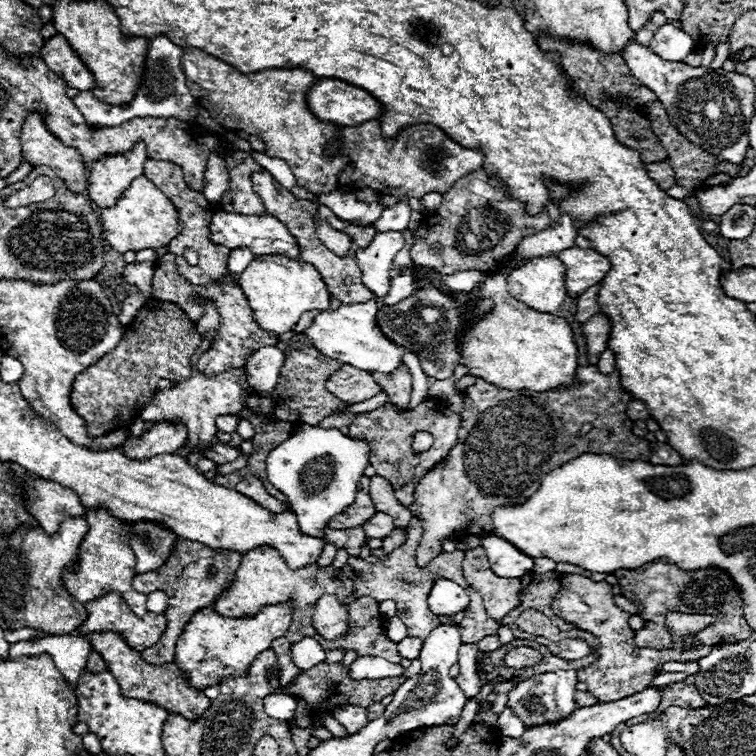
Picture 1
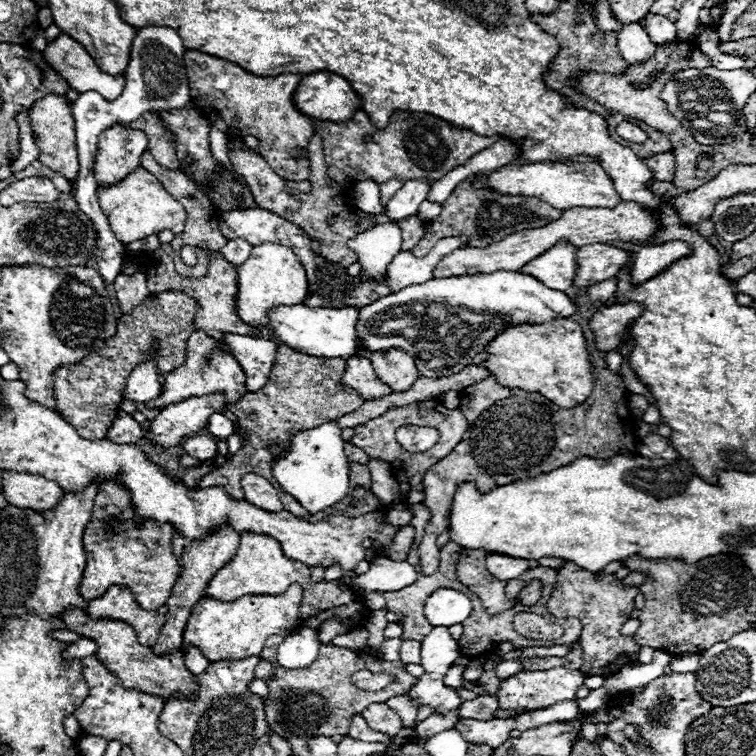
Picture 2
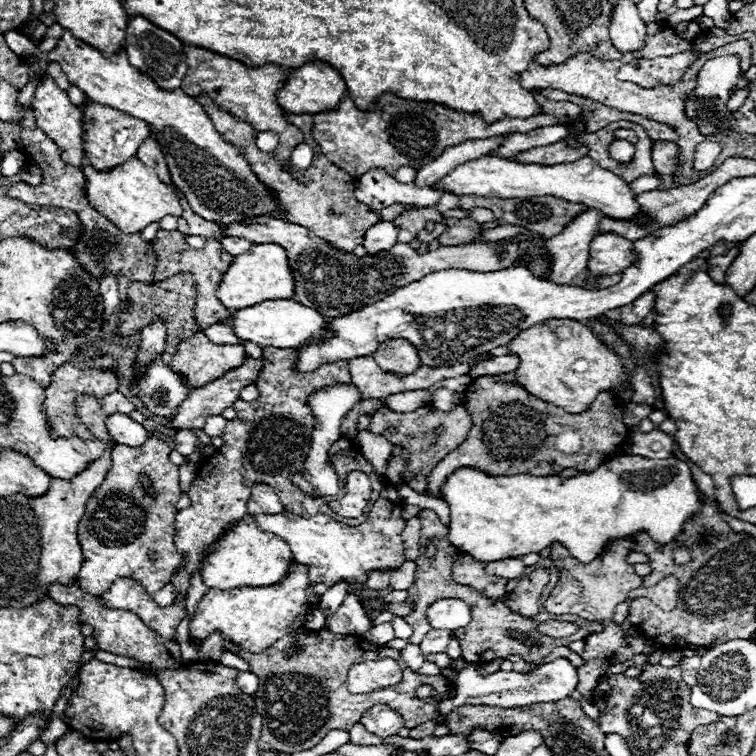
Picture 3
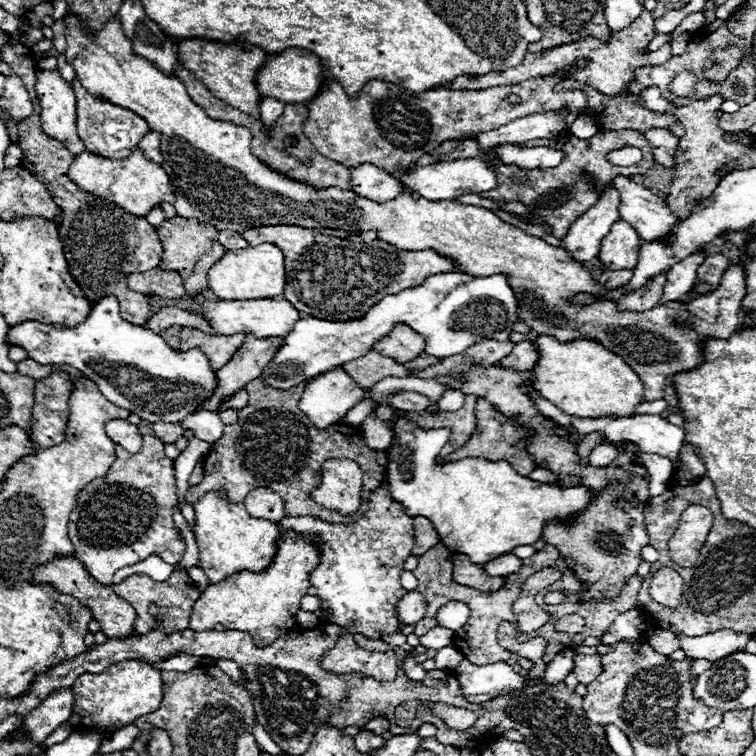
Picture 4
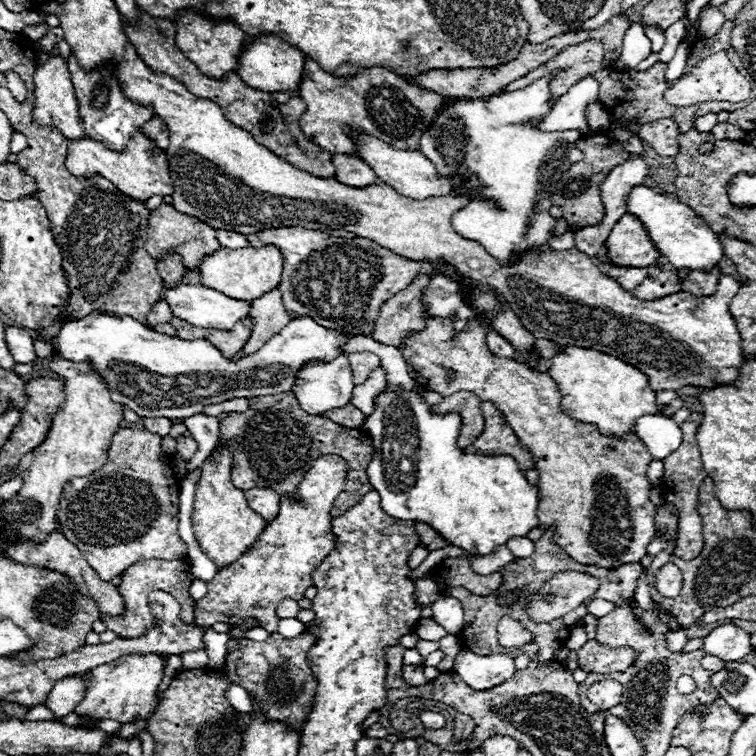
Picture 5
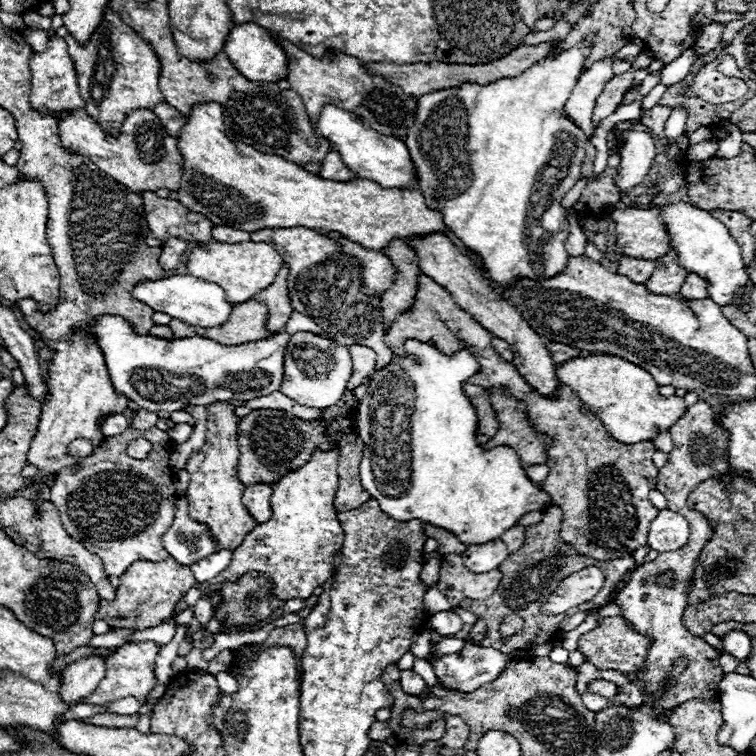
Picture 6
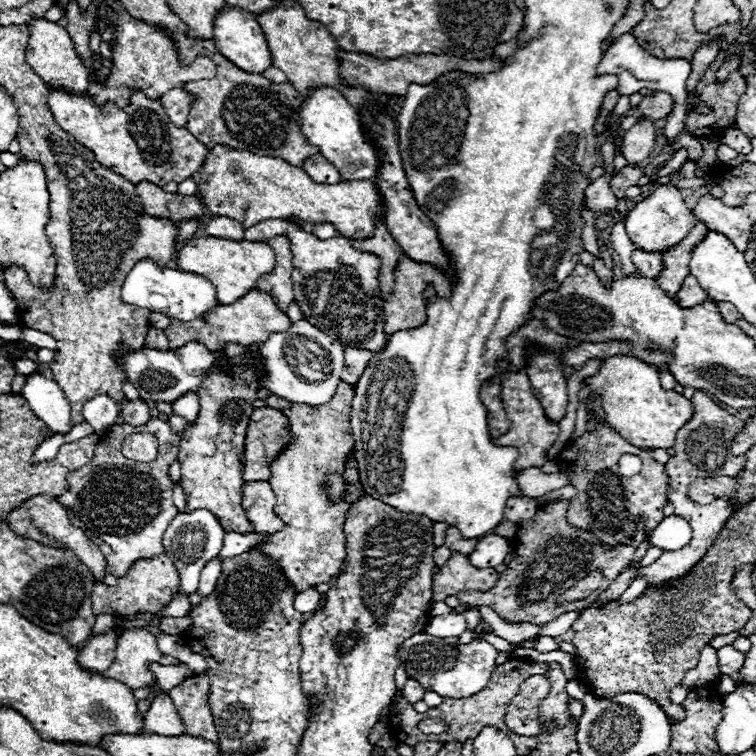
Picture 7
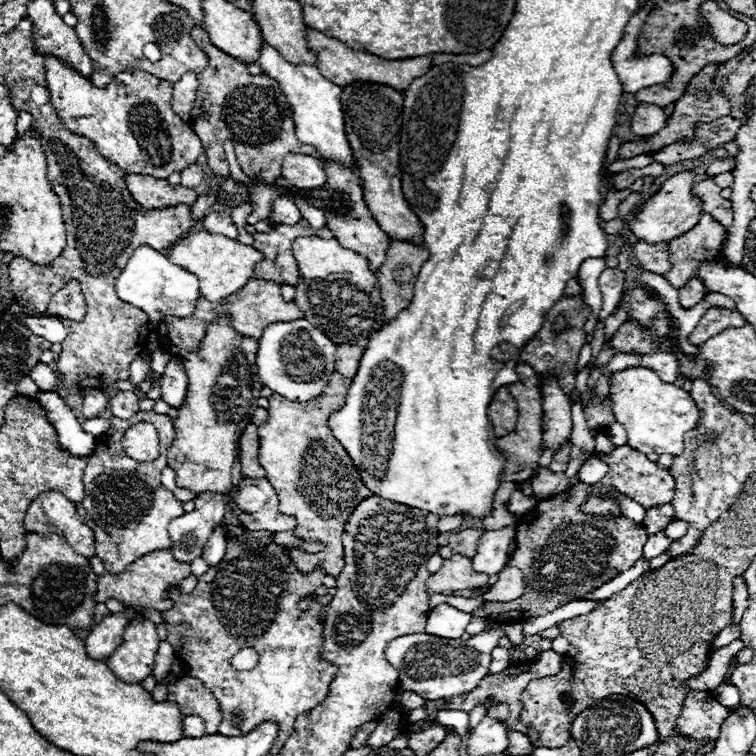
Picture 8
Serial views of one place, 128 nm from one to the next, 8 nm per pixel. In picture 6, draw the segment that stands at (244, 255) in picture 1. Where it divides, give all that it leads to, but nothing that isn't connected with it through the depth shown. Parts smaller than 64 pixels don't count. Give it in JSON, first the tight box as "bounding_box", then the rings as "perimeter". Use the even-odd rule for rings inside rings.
{"bounding_box":[212,226,250,244],"perimeter":[[[214,226],[212,236],[218,242],[232,242],[232,244],[236,244],[236,242],[248,242],[250,240],[248,232],[236,230],[236,228],[230,228],[230,226]]]}

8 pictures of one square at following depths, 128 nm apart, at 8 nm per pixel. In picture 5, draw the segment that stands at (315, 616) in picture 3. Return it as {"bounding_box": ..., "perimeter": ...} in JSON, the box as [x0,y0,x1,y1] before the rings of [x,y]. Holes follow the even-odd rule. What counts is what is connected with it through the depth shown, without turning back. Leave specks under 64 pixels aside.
{"bounding_box":[278,598,300,618],"perimeter":[[[286,598],[286,600],[282,600],[282,604],[278,606],[278,616],[280,618],[294,618],[296,614],[298,614],[298,610],[300,610],[300,606],[298,606],[298,602],[296,600],[292,600],[292,598]]]}

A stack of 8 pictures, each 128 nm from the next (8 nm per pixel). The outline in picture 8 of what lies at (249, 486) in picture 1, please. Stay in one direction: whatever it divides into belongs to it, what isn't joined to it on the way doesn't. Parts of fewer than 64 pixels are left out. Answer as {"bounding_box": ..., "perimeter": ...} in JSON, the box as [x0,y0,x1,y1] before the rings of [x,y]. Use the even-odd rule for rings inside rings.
{"bounding_box":[231,478,296,532],"perimeter":[[[244,478],[238,485],[238,488],[244,488],[246,484],[254,484],[262,488],[268,494],[268,502],[260,512],[246,514],[242,512],[235,504],[231,505],[232,510],[240,518],[240,524],[246,530],[268,530],[268,532],[288,532],[296,528],[296,522],[292,516],[284,516],[278,512],[278,496],[272,488],[272,484],[266,478]]]}

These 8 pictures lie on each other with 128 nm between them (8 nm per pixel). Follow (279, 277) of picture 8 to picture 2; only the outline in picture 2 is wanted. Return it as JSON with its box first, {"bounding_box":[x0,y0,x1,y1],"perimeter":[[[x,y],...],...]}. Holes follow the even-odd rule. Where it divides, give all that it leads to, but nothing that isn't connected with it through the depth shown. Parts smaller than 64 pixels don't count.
{"bounding_box":[146,394,224,448],"perimeter":[[[222,394],[186,398],[178,404],[170,404],[152,420],[146,438],[150,444],[162,446],[162,448],[178,446],[190,434],[200,432],[208,416],[214,412],[220,412],[222,406],[224,406]]]}

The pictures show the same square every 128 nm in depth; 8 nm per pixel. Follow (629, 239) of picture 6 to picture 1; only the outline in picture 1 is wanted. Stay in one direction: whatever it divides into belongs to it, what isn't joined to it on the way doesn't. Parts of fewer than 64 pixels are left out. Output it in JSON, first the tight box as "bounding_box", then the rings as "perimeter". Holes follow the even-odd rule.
{"bounding_box":[556,248,610,298],"perimeter":[[[570,248],[556,256],[566,266],[564,284],[570,298],[580,296],[580,292],[586,292],[592,284],[598,284],[610,270],[610,262],[592,248]]]}

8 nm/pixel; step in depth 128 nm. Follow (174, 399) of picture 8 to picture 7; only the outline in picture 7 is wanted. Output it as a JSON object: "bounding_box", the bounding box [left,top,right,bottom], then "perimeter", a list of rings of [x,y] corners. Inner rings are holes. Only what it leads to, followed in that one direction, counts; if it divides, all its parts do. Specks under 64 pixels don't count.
{"bounding_box":[172,394,198,424],"perimeter":[[[184,394],[182,398],[178,398],[174,404],[172,404],[172,410],[174,414],[182,416],[188,424],[194,424],[196,422],[196,416],[198,416],[198,396],[196,394]]]}

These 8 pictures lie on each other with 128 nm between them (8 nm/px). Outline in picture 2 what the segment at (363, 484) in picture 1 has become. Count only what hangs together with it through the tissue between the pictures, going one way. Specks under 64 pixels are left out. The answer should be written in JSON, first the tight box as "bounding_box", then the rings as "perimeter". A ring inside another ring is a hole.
{"bounding_box":[198,344,380,522],"perimeter":[[[282,344],[278,348],[278,356],[276,356],[276,364],[272,366],[272,376],[268,380],[268,384],[258,390],[258,392],[248,392],[244,394],[236,404],[232,404],[230,412],[234,412],[240,420],[242,426],[246,426],[248,430],[248,442],[244,448],[240,448],[234,458],[224,464],[222,468],[212,470],[208,476],[204,476],[198,486],[200,488],[208,488],[208,486],[222,486],[232,498],[236,500],[244,500],[244,492],[240,486],[240,480],[246,472],[256,472],[260,476],[264,476],[274,488],[278,486],[278,496],[284,504],[284,510],[308,520],[308,522],[317,522],[329,515],[342,515],[346,518],[356,518],[368,512],[374,512],[380,502],[374,498],[374,494],[370,492],[371,477],[366,466],[352,462],[350,464],[350,476],[352,476],[352,486],[364,486],[367,488],[364,494],[364,500],[358,504],[351,503],[351,497],[346,497],[334,506],[322,512],[316,513],[316,516],[308,516],[308,512],[290,496],[286,494],[280,484],[274,480],[272,470],[270,470],[270,462],[274,456],[278,456],[286,446],[288,440],[306,428],[314,428],[318,424],[326,424],[328,420],[340,418],[348,412],[354,412],[356,408],[362,406],[362,398],[346,388],[340,388],[338,382],[342,378],[346,370],[346,360],[344,358],[316,358],[316,356],[304,356],[300,352],[296,352],[294,348],[288,348],[286,344]]]}

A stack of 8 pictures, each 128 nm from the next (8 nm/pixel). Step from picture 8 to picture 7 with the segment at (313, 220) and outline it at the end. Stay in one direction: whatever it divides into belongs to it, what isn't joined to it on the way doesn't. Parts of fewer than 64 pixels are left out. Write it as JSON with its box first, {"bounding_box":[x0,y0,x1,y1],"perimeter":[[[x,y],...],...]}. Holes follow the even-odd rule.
{"bounding_box":[313,223,339,240],"perimeter":[[[328,223],[314,225],[313,234],[322,240],[339,236],[333,225]]]}

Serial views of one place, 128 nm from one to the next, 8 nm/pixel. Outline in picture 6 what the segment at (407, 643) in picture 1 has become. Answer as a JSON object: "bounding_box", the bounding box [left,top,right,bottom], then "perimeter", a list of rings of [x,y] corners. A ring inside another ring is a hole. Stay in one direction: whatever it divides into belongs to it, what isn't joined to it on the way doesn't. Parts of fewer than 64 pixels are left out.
{"bounding_box":[400,670,426,696],"perimeter":[[[402,670],[400,672],[400,684],[402,684],[404,692],[414,694],[414,696],[420,696],[424,692],[424,688],[426,688],[424,680],[416,672],[412,672],[412,670]]]}

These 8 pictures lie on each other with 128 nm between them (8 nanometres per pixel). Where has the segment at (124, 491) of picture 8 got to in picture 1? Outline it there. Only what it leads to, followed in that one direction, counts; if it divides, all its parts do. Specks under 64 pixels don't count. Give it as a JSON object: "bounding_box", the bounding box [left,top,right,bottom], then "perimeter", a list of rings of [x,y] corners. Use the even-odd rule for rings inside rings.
{"bounding_box":[62,508,148,616],"perimeter":[[[104,508],[88,510],[86,522],[88,522],[88,532],[78,548],[78,562],[72,572],[66,572],[66,570],[62,572],[62,584],[66,592],[80,604],[96,600],[108,592],[120,592],[128,608],[132,608],[132,612],[136,612],[138,616],[144,616],[148,612],[144,604],[146,596],[132,588],[136,562],[134,562],[134,552],[130,550],[126,542],[130,538],[130,530],[122,524],[122,520],[110,516],[108,510]]]}

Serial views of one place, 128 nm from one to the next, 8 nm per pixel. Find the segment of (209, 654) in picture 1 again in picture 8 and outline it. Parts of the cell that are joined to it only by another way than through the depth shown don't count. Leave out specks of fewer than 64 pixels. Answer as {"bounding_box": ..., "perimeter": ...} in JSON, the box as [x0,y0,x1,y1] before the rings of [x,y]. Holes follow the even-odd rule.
{"bounding_box":[258,372,370,576],"perimeter":[[[334,372],[322,398],[308,404],[296,404],[280,394],[272,394],[268,398],[270,418],[258,428],[260,464],[278,494],[280,512],[286,516],[294,516],[294,536],[298,536],[300,540],[320,540],[326,546],[322,552],[316,554],[288,548],[288,558],[304,574],[310,574],[316,566],[324,568],[326,576],[338,576],[342,572],[344,548],[340,536],[344,532],[344,524],[350,518],[352,510],[370,496],[370,490],[360,480],[356,466],[352,464],[346,450],[332,436],[332,430],[328,426],[330,414],[338,412],[344,406],[350,382],[352,380]]]}

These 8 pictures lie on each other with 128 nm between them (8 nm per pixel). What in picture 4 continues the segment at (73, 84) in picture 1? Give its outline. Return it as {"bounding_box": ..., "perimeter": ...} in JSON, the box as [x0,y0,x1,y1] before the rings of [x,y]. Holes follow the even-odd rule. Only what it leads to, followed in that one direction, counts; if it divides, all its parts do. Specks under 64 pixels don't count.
{"bounding_box":[64,16,750,402],"perimeter":[[[68,16],[64,22],[64,58],[72,64],[80,84],[100,100],[136,112],[148,122],[150,130],[160,134],[160,150],[164,156],[162,168],[172,180],[178,216],[198,218],[218,230],[234,232],[276,224],[366,232],[376,228],[380,240],[402,250],[436,250],[452,258],[464,274],[510,274],[510,286],[520,302],[518,318],[528,324],[534,334],[552,334],[562,342],[580,336],[598,340],[628,362],[640,376],[644,384],[644,402],[660,400],[672,374],[702,364],[700,340],[706,336],[728,338],[742,322],[740,302],[746,288],[744,262],[750,256],[744,246],[740,248],[738,262],[726,268],[720,286],[696,300],[676,300],[648,312],[618,312],[616,302],[610,300],[588,308],[570,306],[566,304],[568,296],[576,292],[598,294],[604,286],[592,280],[588,270],[580,262],[572,260],[562,248],[554,248],[542,238],[530,236],[524,230],[502,222],[490,210],[480,206],[462,206],[454,200],[412,200],[408,194],[378,204],[340,188],[316,192],[306,184],[292,182],[270,170],[252,154],[252,134],[246,128],[208,118],[208,114],[192,102],[186,86],[178,78],[166,78],[160,70],[148,64],[148,60],[132,56],[132,44],[124,36],[120,20],[110,20],[94,36],[80,32],[82,28],[74,16]]]}

